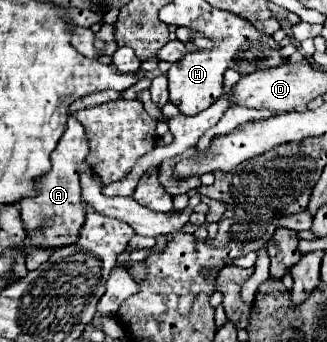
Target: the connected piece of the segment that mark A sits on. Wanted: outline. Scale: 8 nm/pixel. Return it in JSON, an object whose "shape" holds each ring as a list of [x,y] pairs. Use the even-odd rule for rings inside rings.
{"shape":[[[68,116],[66,132],[60,138],[60,144],[52,152],[52,170],[40,178],[36,178],[38,194],[34,198],[24,198],[18,202],[20,214],[28,234],[32,236],[32,246],[52,248],[52,246],[66,246],[76,242],[78,232],[84,224],[84,206],[80,202],[80,184],[78,184],[78,168],[88,156],[88,144],[84,136],[84,126],[74,116]],[[48,216],[48,224],[44,218]]]}

